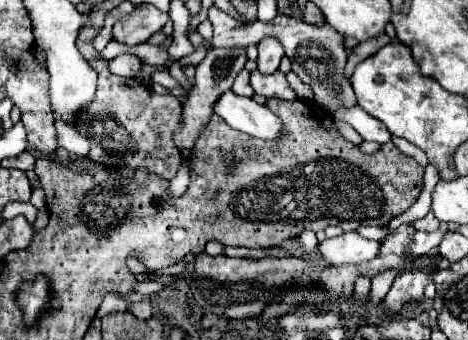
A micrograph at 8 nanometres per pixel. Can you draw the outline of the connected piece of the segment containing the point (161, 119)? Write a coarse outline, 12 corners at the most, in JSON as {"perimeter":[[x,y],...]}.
{"perimeter":[[98,73],[96,99],[74,129],[100,165],[142,165],[172,179],[182,103],[110,73]]}

